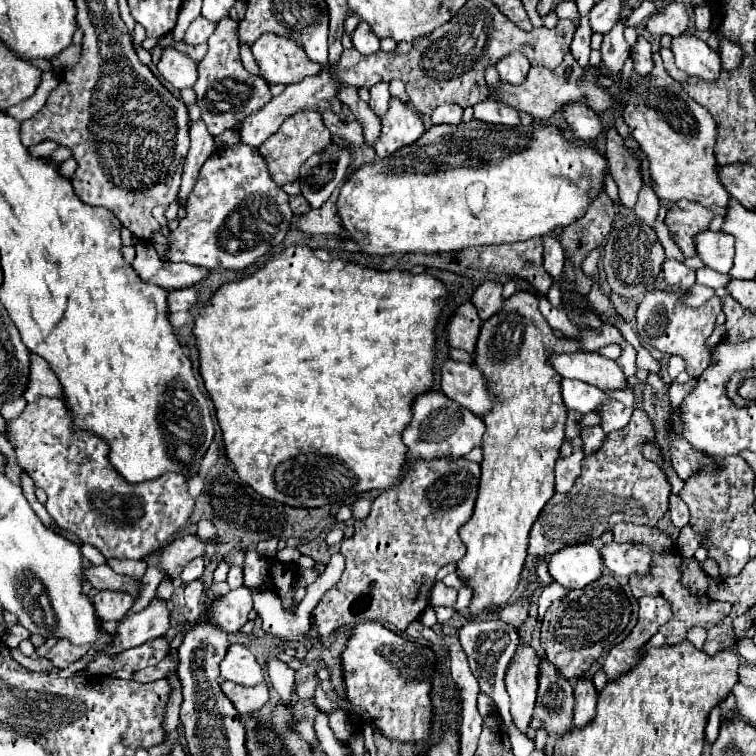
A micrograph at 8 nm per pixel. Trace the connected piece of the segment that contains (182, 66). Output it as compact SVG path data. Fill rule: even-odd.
M166 48L162 60L158 62L158 72L178 90L194 88L196 70L198 70L198 62L174 48Z

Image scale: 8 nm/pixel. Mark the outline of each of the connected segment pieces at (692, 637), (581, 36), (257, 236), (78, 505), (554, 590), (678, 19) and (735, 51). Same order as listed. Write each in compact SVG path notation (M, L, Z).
M692 628L688 632L688 640L696 646L696 650L702 650L704 642L706 642L706 630L704 628Z
M584 16L580 20L580 26L578 26L578 30L574 34L574 40L572 40L572 46L570 46L574 58L584 68L588 66L588 56L592 52L592 48L590 48L590 36L592 36L592 28L588 26L588 16Z
M244 142L234 144L232 148L216 150L202 166L198 182L188 198L186 204L186 218L180 220L178 228L170 234L170 256L172 262L188 262L202 268L232 268L242 270L262 258L270 248L278 246L290 230L292 224L292 210L288 206L288 194L282 190L280 184L272 180L268 174L268 164L260 152Z
M38 398L32 404L26 404L24 412L8 422L10 436L8 440L16 448L18 464L28 470L34 484L48 494L46 510L52 520L72 534L76 534L84 544L98 548L104 558L126 558L142 560L158 550L162 550L180 528L184 528L194 512L196 500L188 492L188 478L184 474L168 472L160 478L130 484L122 474L108 462L110 446L92 432L80 430L74 426L72 412L66 410L66 402L58 398Z
M554 582L554 584L550 584L550 586L546 586L546 588L542 590L540 598L538 598L538 622L542 622L546 608L548 608L552 602L560 600L562 596L566 596L566 594L568 594L568 590L566 590L564 586L556 584L556 582Z
M670 2L666 8L660 8L656 14L652 14L644 26L644 30L652 36L680 36L688 28L688 12L684 4Z
M720 36L718 52L720 52L720 56L722 56L722 66L724 66L724 70L734 72L734 70L738 70L738 66L742 66L744 54L742 54L742 48L740 48L736 42L726 40L724 36Z

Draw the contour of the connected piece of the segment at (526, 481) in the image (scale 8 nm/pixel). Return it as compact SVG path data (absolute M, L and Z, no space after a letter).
M520 290L512 294L500 312L496 312L492 318L488 318L482 324L482 332L476 344L474 366L484 372L490 380L490 388L494 394L498 394L498 404L482 416L486 424L484 434L484 460L482 460L482 480L478 488L476 508L472 518L460 528L460 538L466 544L466 556L458 562L460 576L466 576L468 586L474 588L474 598L470 604L472 612L478 612L486 606L500 606L510 600L514 594L520 572L526 560L526 546L528 546L528 534L538 518L544 504L554 496L554 464L560 456L560 448L564 444L564 430L566 430L566 418L568 410L564 406L562 394L560 394L560 382L562 376L556 374L554 366L548 364L548 354L572 354L572 352L598 352L602 346L608 346L612 342L620 342L620 332L612 330L612 326L600 326L596 334L588 330L584 324L576 324L582 338L558 338L554 330L548 326L546 318L538 310L538 296L530 290Z

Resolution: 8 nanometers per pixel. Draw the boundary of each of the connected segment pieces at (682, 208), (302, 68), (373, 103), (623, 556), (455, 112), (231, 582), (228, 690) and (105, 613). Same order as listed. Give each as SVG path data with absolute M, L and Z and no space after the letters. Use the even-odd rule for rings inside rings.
M682 200L682 202L676 202L668 214L666 214L666 226L670 230L670 234L676 234L674 242L678 244L678 248L684 252L686 258L694 258L698 256L696 254L696 234L700 232L706 232L710 222L712 222L714 214L696 204L696 202L688 202L688 200Z
M262 34L252 44L252 54L268 84L296 84L322 71L322 66L312 62L296 42L276 34Z
M378 82L370 88L370 108L372 112L382 118L388 112L388 102L390 102L390 92L388 92L388 82Z
M612 542L600 546L604 566L620 578L630 580L632 576L644 576L652 568L652 550L644 544L634 542Z
M442 104L432 114L432 124L460 124L462 108L456 104Z
M231 566L230 572L228 572L228 585L231 590L240 588L244 584L244 572L241 567Z
M222 682L222 692L230 698L238 714L252 714L268 702L268 688L262 682L260 686L240 686L236 682Z
M98 592L92 598L96 606L96 616L106 622L106 620L122 620L128 610L132 608L134 600L126 592Z

